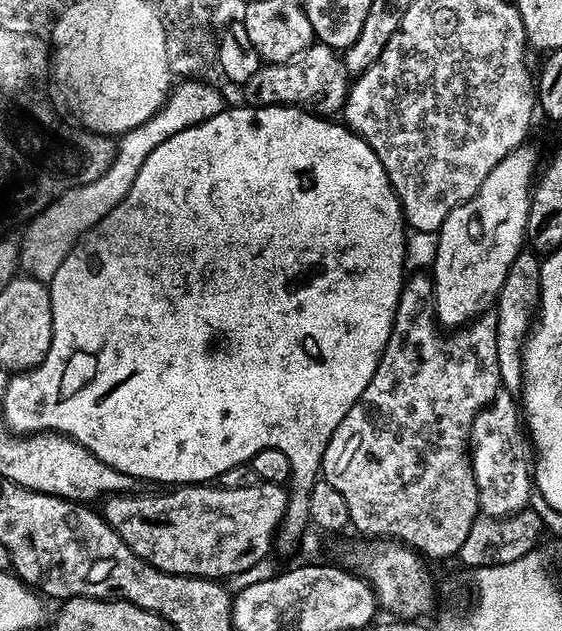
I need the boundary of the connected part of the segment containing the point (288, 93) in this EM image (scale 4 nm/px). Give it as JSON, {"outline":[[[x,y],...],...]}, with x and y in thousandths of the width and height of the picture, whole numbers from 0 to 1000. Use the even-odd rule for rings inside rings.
{"outline":[[[571,67],[544,74],[528,90],[498,100],[468,100],[443,128],[431,133],[429,144],[450,170],[532,170],[557,182],[596,185],[617,166],[621,120],[610,108],[605,82]]]}

